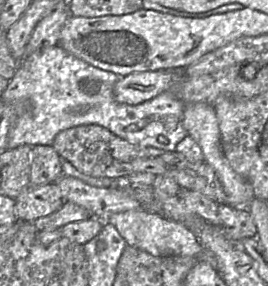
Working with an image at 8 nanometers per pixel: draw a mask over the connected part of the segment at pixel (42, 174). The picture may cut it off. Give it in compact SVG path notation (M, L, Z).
M36 145L32 147L30 184L44 185L53 183L62 175L62 158L52 145Z

